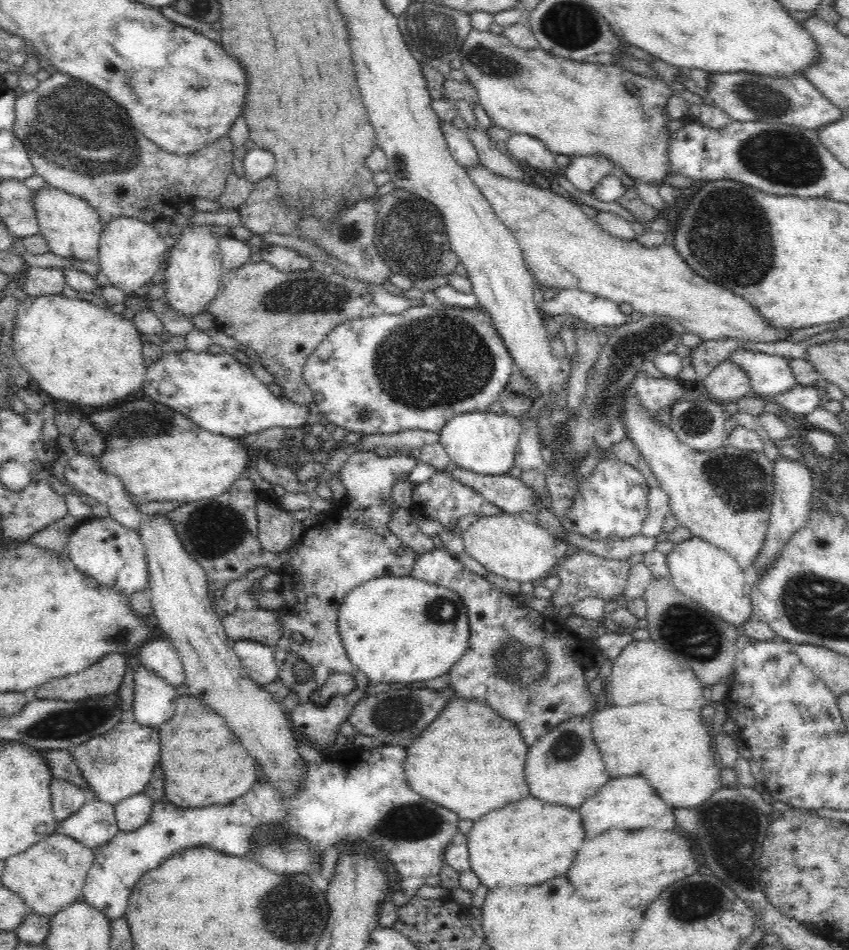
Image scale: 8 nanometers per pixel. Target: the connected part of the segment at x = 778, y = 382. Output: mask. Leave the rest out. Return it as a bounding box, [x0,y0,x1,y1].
[724,347,797,398]

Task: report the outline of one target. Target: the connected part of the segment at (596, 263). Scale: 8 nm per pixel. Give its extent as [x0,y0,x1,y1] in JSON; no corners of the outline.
[462,162,790,342]

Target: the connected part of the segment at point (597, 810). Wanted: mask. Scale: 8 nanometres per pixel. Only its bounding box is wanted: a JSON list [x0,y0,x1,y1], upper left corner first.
[578,776,674,838]

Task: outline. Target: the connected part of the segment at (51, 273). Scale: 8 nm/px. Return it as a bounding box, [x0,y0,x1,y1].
[25,268,65,297]

